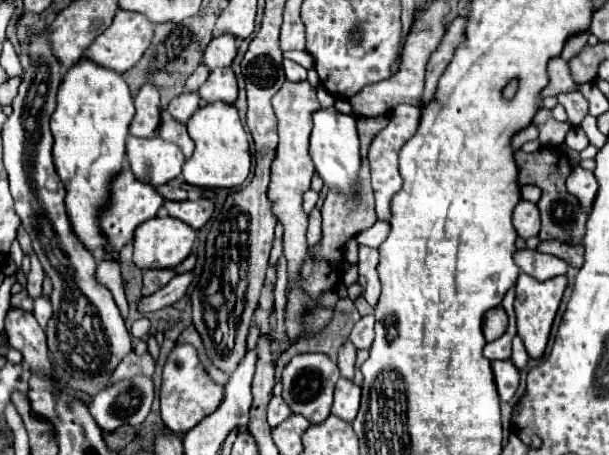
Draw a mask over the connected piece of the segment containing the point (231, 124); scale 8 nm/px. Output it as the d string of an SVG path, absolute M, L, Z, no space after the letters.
M208 104L194 112L188 120L188 134L196 144L196 150L190 160L184 162L182 176L188 184L204 186L204 188L236 188L250 174L250 144L242 122L238 118L238 110L228 104Z

